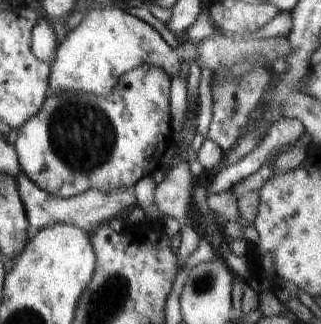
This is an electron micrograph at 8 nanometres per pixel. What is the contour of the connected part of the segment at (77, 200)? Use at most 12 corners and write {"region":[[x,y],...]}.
{"region":[[21,171],[28,236],[58,223],[88,234],[137,200],[134,186],[60,198]]}

